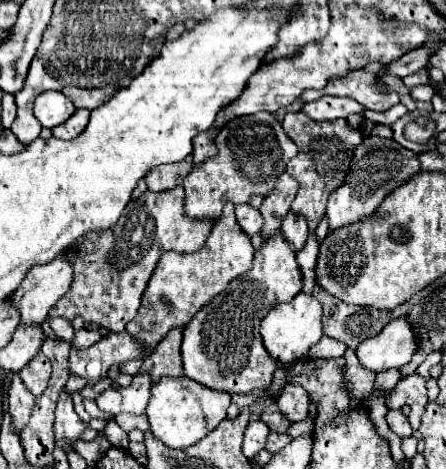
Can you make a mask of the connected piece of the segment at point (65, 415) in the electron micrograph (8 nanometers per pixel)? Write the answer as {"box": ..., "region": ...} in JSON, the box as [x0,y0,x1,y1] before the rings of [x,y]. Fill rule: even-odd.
{"box":[53,389,109,453],"region":[[[63,389],[61,397],[59,397],[59,403],[57,403],[57,409],[55,409],[55,425],[53,425],[55,445],[61,447],[65,453],[69,453],[69,451],[73,451],[73,443],[79,441],[81,433],[87,427],[93,427],[93,429],[98,429],[101,432],[105,428],[107,421],[109,419],[92,418],[89,423],[83,423],[79,419],[79,415],[73,411],[71,397]]]}

